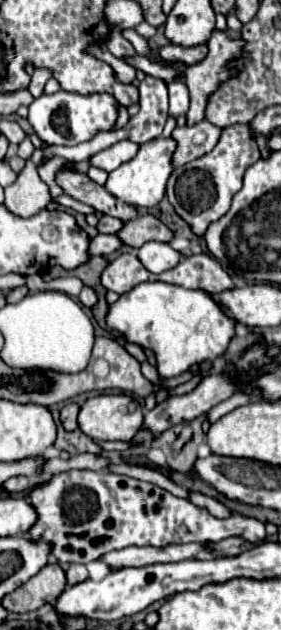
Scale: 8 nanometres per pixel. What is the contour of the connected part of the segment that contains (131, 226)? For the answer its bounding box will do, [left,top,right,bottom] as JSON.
[117,214,173,248]

